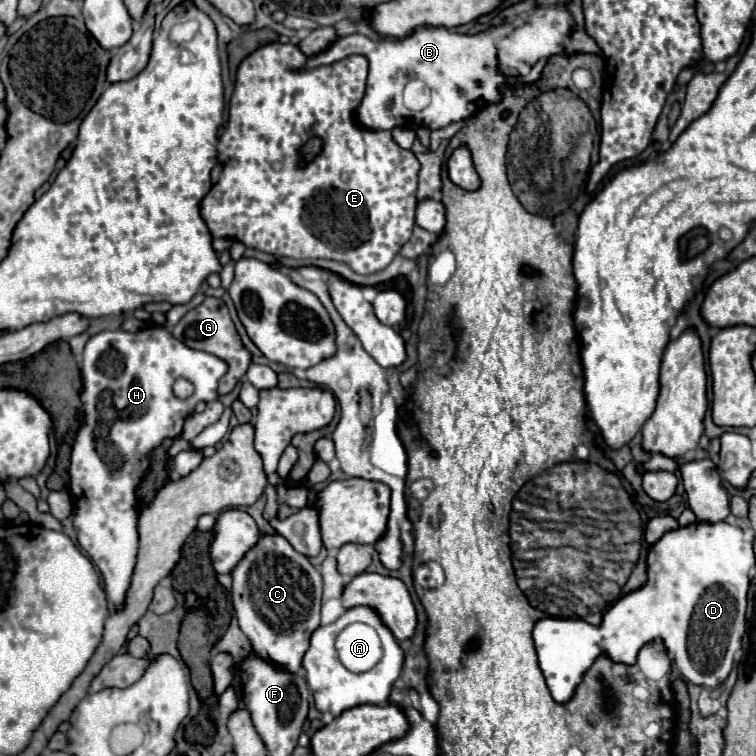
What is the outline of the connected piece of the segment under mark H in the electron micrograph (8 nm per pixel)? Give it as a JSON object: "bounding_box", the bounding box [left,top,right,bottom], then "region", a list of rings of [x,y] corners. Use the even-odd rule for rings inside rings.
{"bounding_box":[69,326,227,610],"region":[[[146,326],[140,329],[138,332],[131,333],[125,332],[125,330],[105,330],[105,332],[99,332],[95,336],[89,338],[89,342],[85,344],[85,352],[83,352],[83,366],[81,366],[81,374],[83,374],[83,382],[85,382],[85,390],[81,392],[81,402],[83,402],[83,414],[85,414],[85,422],[81,424],[81,430],[77,432],[77,438],[75,438],[75,444],[73,444],[73,452],[71,452],[71,468],[69,468],[69,474],[71,474],[71,488],[69,492],[73,494],[73,500],[75,500],[75,512],[71,514],[71,522],[73,522],[73,528],[77,532],[77,542],[79,546],[87,552],[89,560],[95,564],[95,568],[101,572],[101,578],[103,578],[103,587],[107,596],[107,602],[109,610],[120,610],[121,602],[125,600],[125,590],[129,588],[129,578],[131,578],[131,572],[133,572],[133,566],[135,566],[135,556],[137,556],[137,500],[135,500],[135,488],[143,476],[143,472],[147,470],[147,466],[127,466],[127,462],[143,462],[147,458],[147,454],[161,444],[163,438],[177,438],[181,434],[181,428],[183,428],[183,422],[189,414],[193,414],[197,402],[211,402],[211,400],[217,400],[217,384],[219,380],[225,376],[227,372],[227,364],[213,356],[213,354],[207,354],[207,352],[199,352],[199,350],[193,350],[189,346],[185,346],[181,340],[177,340],[165,326]],[[177,378],[185,378],[189,380],[193,386],[195,386],[195,394],[187,400],[179,400],[173,396],[173,382]]]}

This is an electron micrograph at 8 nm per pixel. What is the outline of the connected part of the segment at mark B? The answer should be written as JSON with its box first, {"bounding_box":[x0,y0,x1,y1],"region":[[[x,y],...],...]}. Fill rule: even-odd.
{"bounding_box":[305,22,513,130],"region":[[[507,22],[503,26],[489,28],[487,32],[479,32],[475,36],[449,32],[447,28],[419,28],[403,40],[371,40],[363,34],[351,34],[337,38],[327,50],[311,56],[305,68],[317,68],[339,62],[351,54],[363,54],[369,60],[369,78],[365,98],[355,112],[357,124],[369,130],[393,130],[395,126],[407,124],[413,128],[415,124],[425,124],[427,128],[435,130],[451,122],[467,120],[471,116],[471,108],[477,110],[487,102],[501,100],[497,88],[499,84],[503,84],[503,80],[495,74],[491,76],[491,70],[497,70],[495,40],[505,38],[507,34],[511,34],[511,30],[513,26]],[[411,78],[419,78],[429,88],[433,88],[431,104],[419,114],[409,112],[403,104],[403,88]]]}

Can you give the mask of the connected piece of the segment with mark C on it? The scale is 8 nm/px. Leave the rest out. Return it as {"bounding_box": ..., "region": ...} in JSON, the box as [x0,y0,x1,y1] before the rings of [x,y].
{"bounding_box":[231,534,323,672],"region":[[[261,534],[259,542],[233,568],[231,576],[233,608],[253,650],[289,672],[301,670],[309,638],[319,628],[323,582],[317,568],[281,534]]]}

